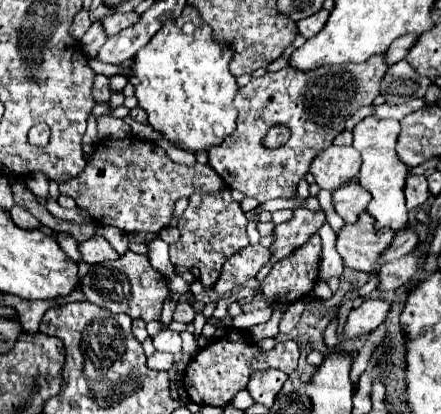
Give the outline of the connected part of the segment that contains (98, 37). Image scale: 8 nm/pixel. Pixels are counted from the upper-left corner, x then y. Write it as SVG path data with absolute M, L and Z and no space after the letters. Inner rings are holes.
M92 22L92 26L88 28L88 32L84 34L84 38L80 42L82 42L84 54L90 56L90 58L96 58L98 56L98 50L106 42L106 34L102 30L102 24L100 22Z

